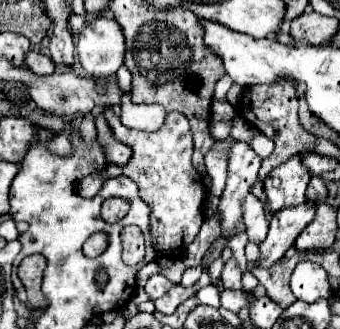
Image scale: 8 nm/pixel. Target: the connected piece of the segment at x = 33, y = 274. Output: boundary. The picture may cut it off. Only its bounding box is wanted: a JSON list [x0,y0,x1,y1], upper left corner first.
[18,253,46,303]

